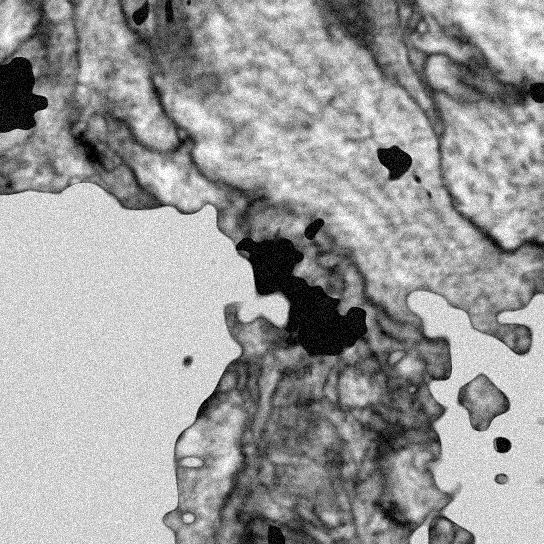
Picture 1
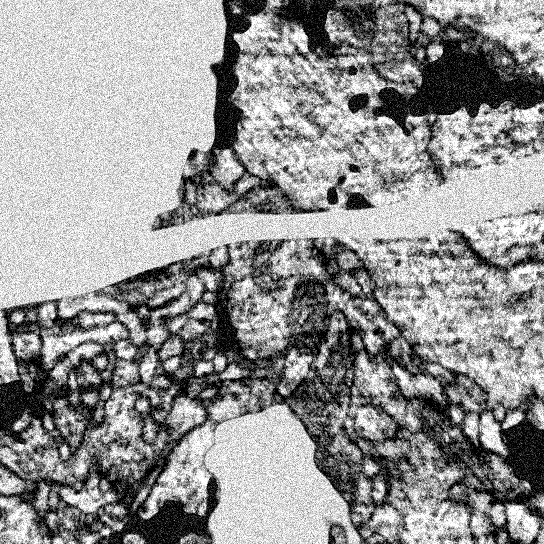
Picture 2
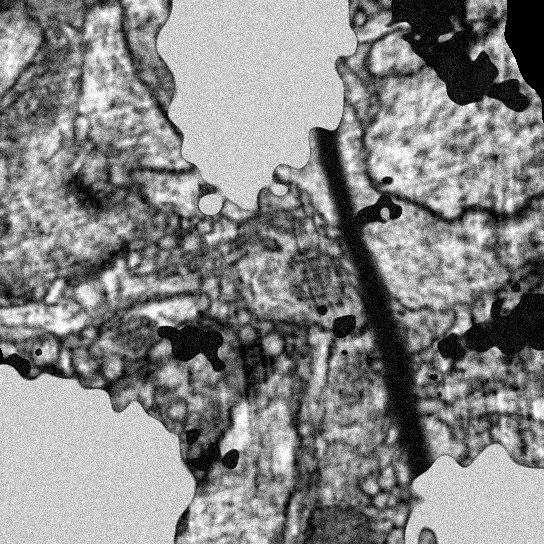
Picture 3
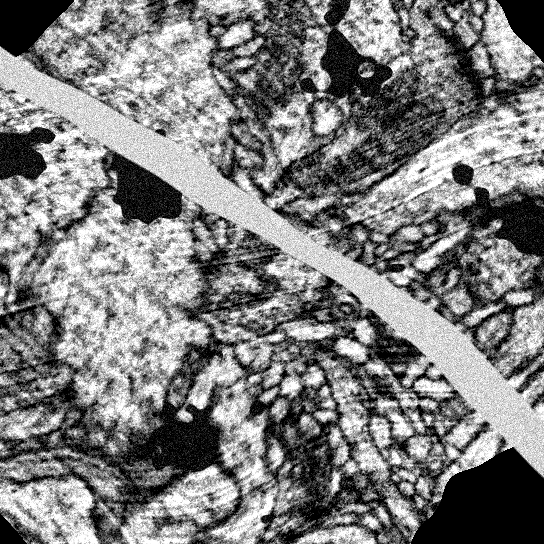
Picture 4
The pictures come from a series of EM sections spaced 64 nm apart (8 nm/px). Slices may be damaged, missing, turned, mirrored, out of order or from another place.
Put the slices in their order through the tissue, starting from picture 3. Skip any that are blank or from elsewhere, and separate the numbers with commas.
3, 1, 2, 4

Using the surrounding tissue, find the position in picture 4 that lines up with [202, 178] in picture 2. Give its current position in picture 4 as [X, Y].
[248, 367]

